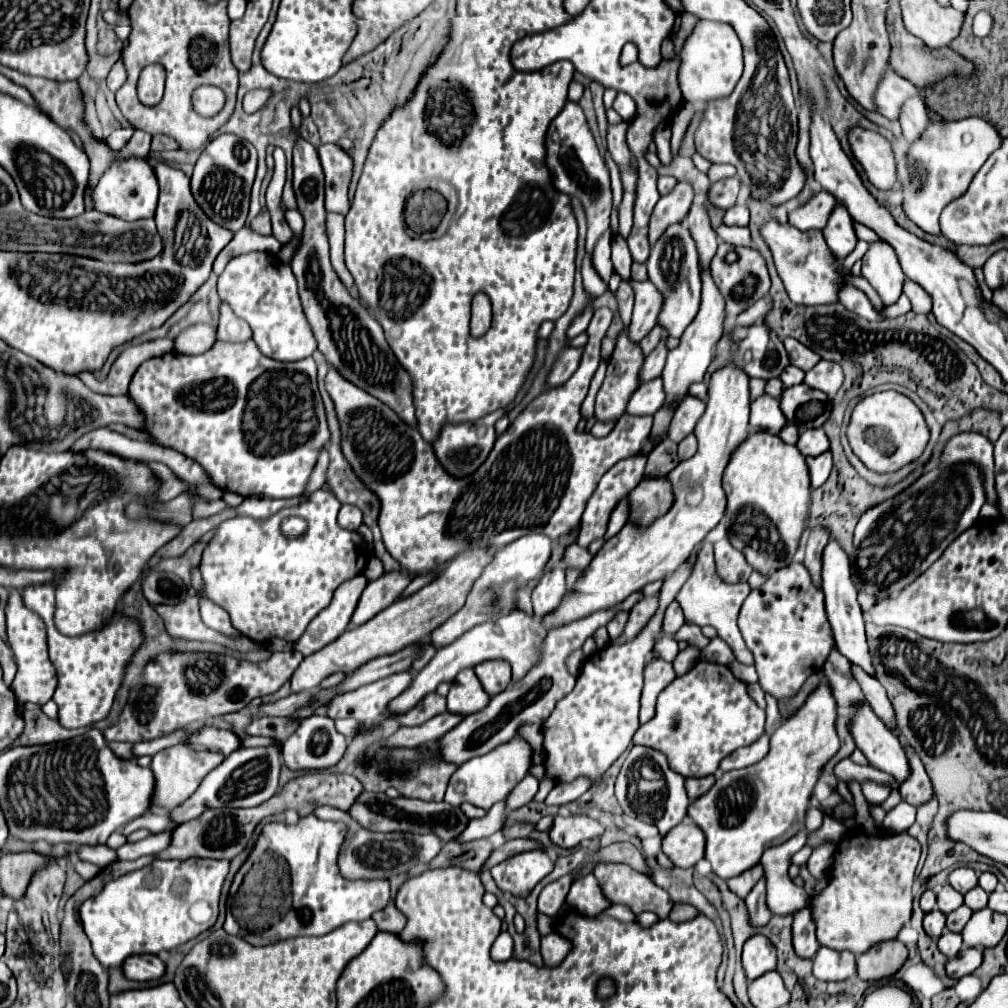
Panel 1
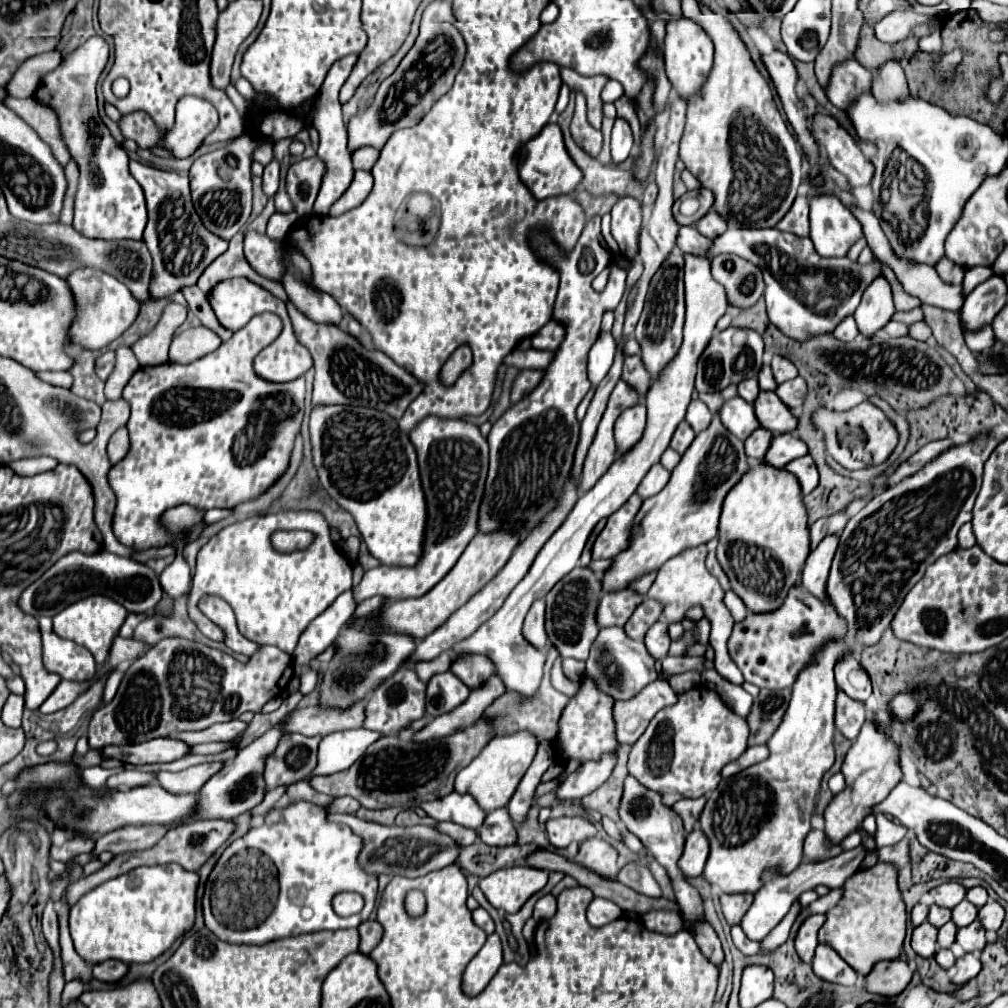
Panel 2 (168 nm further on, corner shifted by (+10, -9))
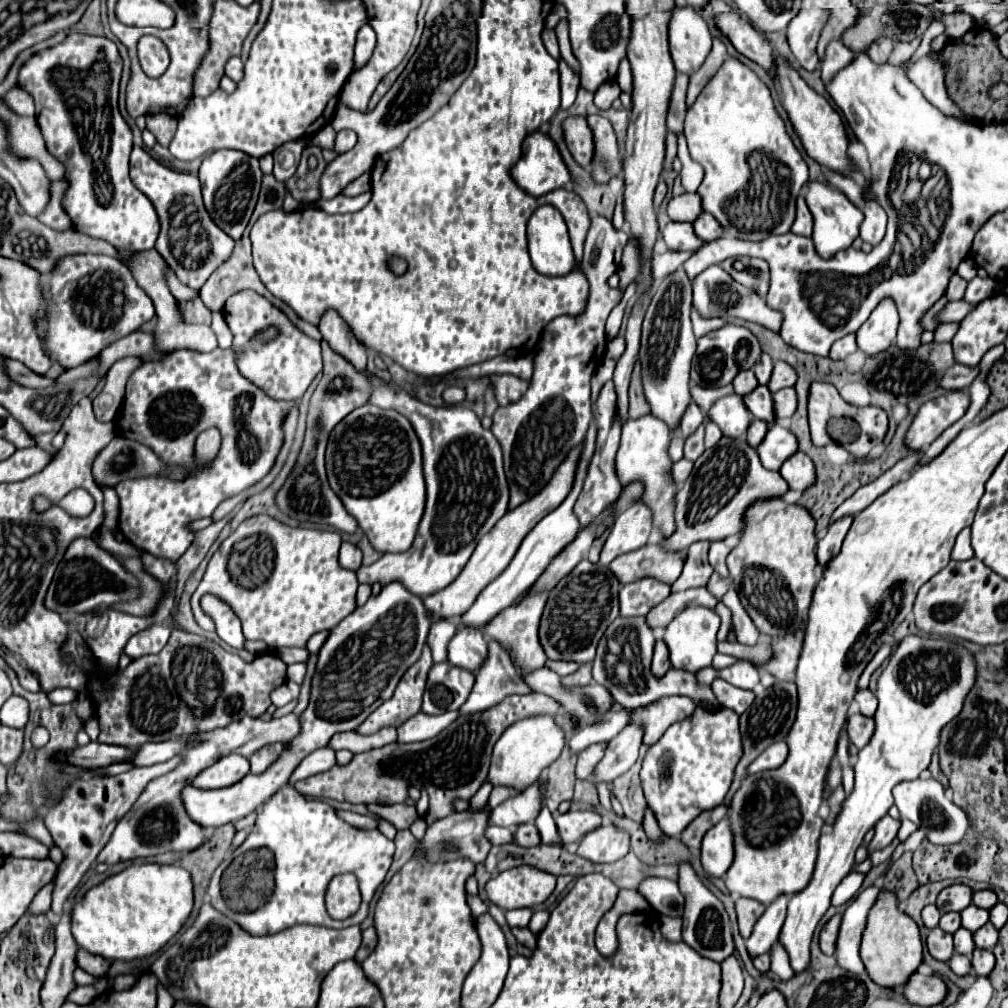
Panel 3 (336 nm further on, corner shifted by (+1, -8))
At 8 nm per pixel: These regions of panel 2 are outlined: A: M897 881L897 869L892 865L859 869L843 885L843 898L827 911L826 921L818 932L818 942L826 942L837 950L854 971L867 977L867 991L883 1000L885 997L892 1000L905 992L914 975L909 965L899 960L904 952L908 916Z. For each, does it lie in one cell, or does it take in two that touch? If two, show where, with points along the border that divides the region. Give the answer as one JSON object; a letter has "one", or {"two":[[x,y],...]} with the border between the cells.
{"A":{"two":[[898,960],[880,960],[866,976]]}}

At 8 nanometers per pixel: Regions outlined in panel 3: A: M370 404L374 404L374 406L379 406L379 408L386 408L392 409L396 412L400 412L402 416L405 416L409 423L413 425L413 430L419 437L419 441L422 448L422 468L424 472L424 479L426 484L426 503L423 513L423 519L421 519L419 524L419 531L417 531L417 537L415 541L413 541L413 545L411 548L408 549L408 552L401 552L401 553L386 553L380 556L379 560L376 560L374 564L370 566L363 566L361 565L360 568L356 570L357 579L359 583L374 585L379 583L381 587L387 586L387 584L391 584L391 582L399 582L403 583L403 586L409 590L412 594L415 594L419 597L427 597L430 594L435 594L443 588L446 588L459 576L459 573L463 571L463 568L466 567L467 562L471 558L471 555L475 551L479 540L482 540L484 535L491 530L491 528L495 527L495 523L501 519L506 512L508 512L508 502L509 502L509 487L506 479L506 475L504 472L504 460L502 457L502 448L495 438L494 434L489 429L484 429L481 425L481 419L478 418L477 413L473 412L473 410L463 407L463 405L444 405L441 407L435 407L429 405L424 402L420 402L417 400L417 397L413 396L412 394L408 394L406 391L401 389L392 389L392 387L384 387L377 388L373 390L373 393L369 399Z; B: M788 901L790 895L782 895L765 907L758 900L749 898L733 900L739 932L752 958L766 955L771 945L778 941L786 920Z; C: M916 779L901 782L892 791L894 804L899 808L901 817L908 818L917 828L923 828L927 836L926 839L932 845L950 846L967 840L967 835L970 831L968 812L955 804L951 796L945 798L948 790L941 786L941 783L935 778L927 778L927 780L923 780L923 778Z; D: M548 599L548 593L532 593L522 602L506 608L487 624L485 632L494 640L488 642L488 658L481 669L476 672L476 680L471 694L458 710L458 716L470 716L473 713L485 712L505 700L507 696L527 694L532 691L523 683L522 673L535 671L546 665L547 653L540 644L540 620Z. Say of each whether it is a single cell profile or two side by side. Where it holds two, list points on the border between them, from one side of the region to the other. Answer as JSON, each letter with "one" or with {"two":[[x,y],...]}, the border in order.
{"A":"one","B":{"two":[[766,907],[754,922],[746,941]]},"C":"one","D":{"two":[[493,640],[508,651],[509,657],[520,674]]}}

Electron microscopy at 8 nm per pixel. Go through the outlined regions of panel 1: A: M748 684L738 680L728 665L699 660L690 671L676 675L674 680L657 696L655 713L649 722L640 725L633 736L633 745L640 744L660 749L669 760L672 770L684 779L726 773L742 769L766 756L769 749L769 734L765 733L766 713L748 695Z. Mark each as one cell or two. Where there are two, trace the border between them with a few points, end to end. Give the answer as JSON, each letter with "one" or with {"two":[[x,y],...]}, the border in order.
{"A":{"two":[[765,733],[748,745],[737,747],[731,751],[718,764],[718,771]]}}

